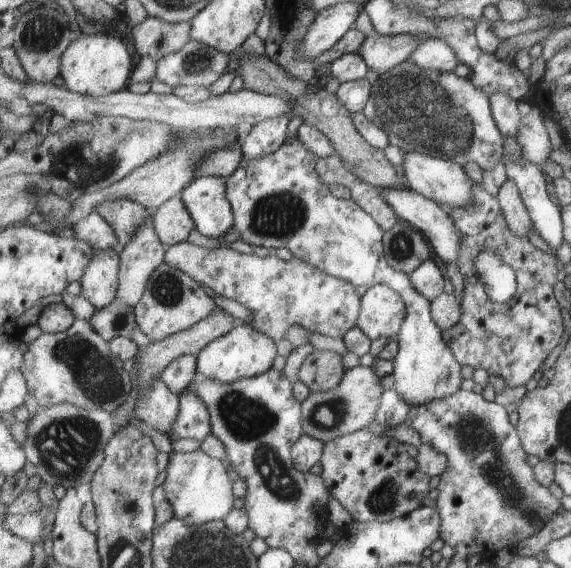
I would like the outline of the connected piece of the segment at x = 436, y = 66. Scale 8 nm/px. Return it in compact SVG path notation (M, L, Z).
M430 39L422 42L412 52L408 61L420 66L420 68L436 70L436 72L451 72L460 64L458 52L454 52L454 50L456 48L452 48L444 40Z

